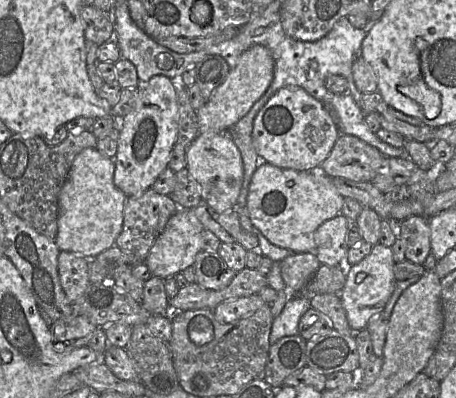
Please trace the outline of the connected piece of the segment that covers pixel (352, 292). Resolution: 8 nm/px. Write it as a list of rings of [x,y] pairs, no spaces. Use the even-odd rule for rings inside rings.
[[[379,243],[362,261],[349,267],[340,299],[354,333],[365,329],[368,322],[384,310],[396,284],[394,266],[392,248]]]

